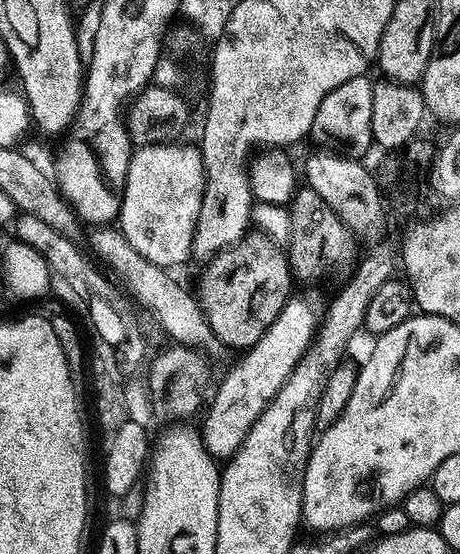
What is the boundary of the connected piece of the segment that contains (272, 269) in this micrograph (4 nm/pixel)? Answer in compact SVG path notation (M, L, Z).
M261 233L247 234L246 238L229 251L222 252L211 260L205 271L200 306L206 314L212 333L226 349L245 349L256 345L256 341L264 337L272 321L276 321L292 294L292 272L287 254Z

